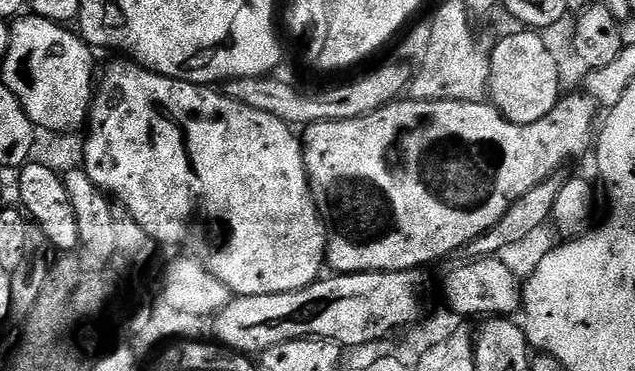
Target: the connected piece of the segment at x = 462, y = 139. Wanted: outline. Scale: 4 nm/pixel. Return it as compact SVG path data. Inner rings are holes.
M569 93L563 94L559 98L558 104L552 109L552 113L548 113L548 117L544 117L540 121L536 121L532 125L516 125L510 123L504 118L501 113L493 107L489 102L483 101L481 103L465 103L464 101L448 101L447 99L435 99L433 101L395 101L386 107L381 107L376 113L371 115L365 115L359 119L353 119L352 121L328 121L327 123L311 123L309 127L305 128L304 134L301 136L300 142L302 145L302 156L304 157L304 165L306 166L306 175L310 179L310 190L314 192L314 201L318 204L319 208L326 209L326 207L338 207L338 224L332 227L326 240L326 263L329 270L334 273L341 273L344 275L351 275L352 273L364 273L365 271L417 271L425 268L425 263L434 263L437 259L442 259L445 255L450 255L453 251L469 248L470 244L474 240L486 234L488 229L492 229L492 225L496 225L502 220L506 214L510 212L510 206L513 203L518 202L520 197L527 195L533 187L546 182L547 179L557 176L558 170L565 165L566 159L578 159L586 150L591 150L592 136L596 131L596 123L594 127L594 110L596 110L596 104L589 95L585 93L579 93L579 95L569 95Z

